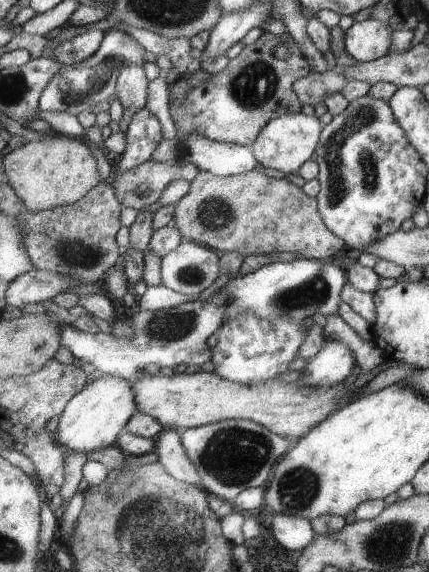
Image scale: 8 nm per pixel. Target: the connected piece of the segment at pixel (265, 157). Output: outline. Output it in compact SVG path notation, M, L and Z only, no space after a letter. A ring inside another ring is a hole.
M305 112L289 113L270 122L253 148L257 158L265 167L281 170L287 176L297 174L298 170L318 151L325 128L319 116L305 114Z

